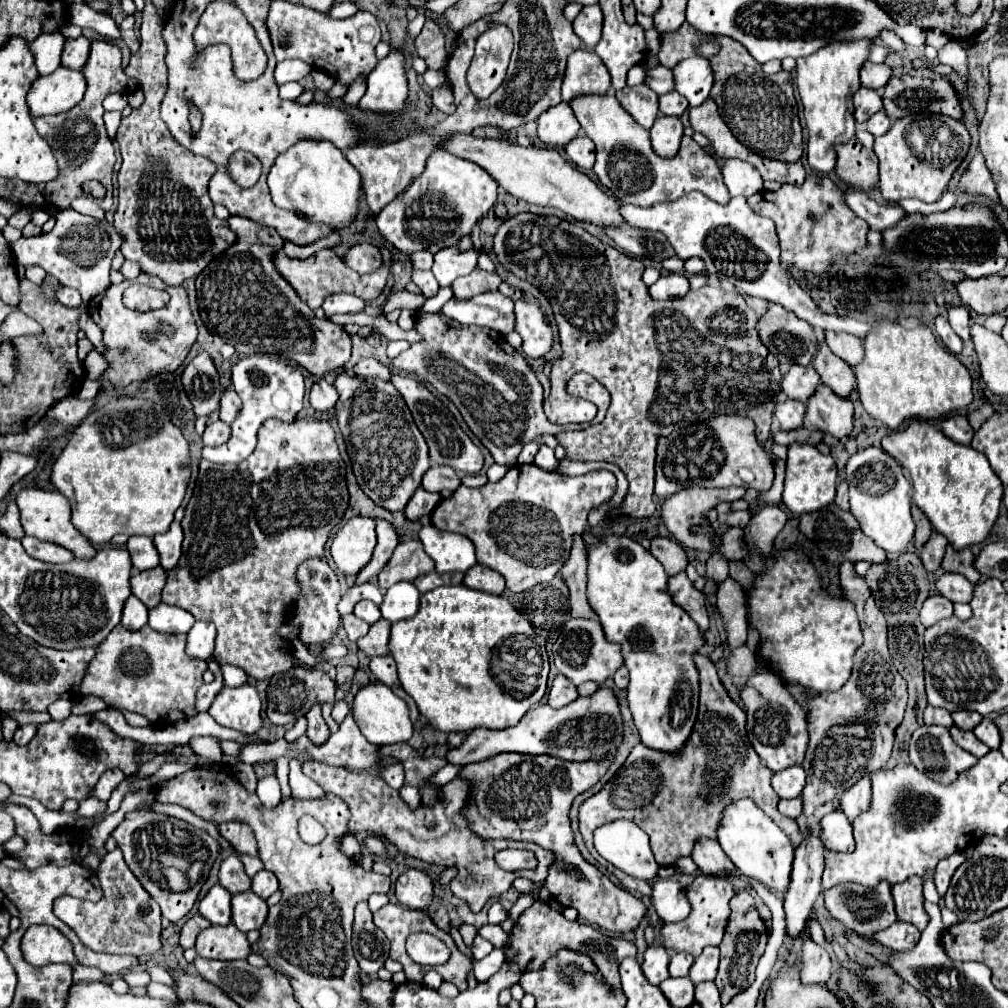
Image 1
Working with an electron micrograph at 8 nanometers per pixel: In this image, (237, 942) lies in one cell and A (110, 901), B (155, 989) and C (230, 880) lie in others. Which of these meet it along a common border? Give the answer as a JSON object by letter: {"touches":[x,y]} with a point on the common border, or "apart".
{"A":"apart","B":"apart","C":"apart"}

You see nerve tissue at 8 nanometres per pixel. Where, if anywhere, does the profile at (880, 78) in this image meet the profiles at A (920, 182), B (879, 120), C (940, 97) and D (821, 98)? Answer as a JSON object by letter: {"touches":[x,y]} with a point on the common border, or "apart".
{"A":"apart","B":"apart","C":{"touches":[886,83]},"D":{"touches":[859,72]}}

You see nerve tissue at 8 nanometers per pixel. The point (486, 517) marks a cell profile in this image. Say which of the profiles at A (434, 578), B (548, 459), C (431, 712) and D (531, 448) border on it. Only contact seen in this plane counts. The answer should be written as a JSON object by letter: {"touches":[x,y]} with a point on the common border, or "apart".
{"A":"apart","B":{"touches":[543,467]},"C":{"touches":[495,570]},"D":{"touches":[526,464]}}

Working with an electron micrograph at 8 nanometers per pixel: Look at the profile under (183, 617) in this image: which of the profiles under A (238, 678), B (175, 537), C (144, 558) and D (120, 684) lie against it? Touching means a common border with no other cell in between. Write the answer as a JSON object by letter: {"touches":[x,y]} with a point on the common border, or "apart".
{"A":"apart","B":"apart","C":"apart","D":{"touches":[165,632]}}

